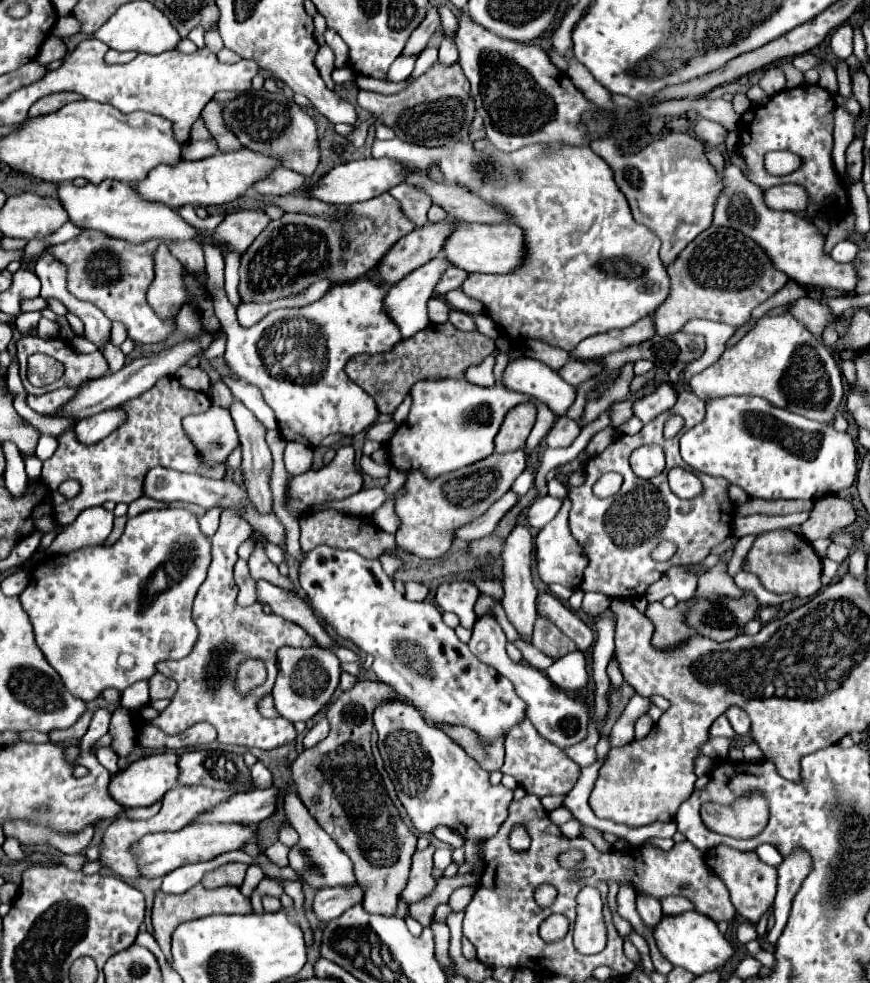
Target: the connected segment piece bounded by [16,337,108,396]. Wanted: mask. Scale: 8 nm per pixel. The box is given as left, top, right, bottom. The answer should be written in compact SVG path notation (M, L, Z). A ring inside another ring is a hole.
M22 337L18 343L16 343L16 355L18 355L18 363L20 363L20 377L22 377L22 383L24 388L29 395L43 395L44 393L50 392L50 385L44 387L35 387L28 383L26 379L26 359L32 355L32 353L44 353L44 355L50 355L54 359L58 359L66 371L64 371L64 377L58 381L58 383L52 383L51 388L60 389L60 387L80 387L82 383L90 381L90 379L98 379L102 375L106 375L108 371L108 361L104 359L104 355L100 351L96 353L90 353L90 355L84 355L84 353L78 353L68 341L60 339L60 337L50 337L50 339L42 339L42 337Z

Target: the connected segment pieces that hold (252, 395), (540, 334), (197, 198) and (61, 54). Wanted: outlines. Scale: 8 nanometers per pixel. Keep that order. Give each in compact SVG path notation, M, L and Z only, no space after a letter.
M222 377L220 381L224 381L232 389L234 397L240 399L266 425L266 429L276 429L278 427L274 411L264 403L264 397L262 397L262 393L257 386L240 379L234 379L234 377Z
M390 139L390 141L374 141L372 145L372 157L390 157L390 159L398 159L400 163L412 167L414 171L418 173L424 173L432 163L438 163L442 173L444 173L444 179L446 183L462 183L462 187L468 187L470 191L474 191L478 197L482 197L484 201L488 203L494 203L494 205L500 205L504 211L508 211L512 215L512 221L524 229L524 239L528 243L528 255L526 255L526 263L514 271L514 273L508 273L508 275L480 275L480 273L474 273L470 275L464 285L462 285L462 291L468 295L468 297L474 297L478 301L484 303L488 315L492 317L492 321L504 329L504 333L516 341L518 345L522 341L526 341L528 337L534 337L534 339L540 339L540 341L546 341L550 345L556 345L556 347L562 347L566 351L572 351L582 339L590 337L590 335L598 335L598 333L604 333L604 331L610 331L610 329L624 329L624 327L630 327L632 323L640 321L642 317L646 315L652 315L670 295L670 275L658 255L660 251L660 239L654 235L654 231L648 231L648 227L636 223L632 219L632 213L630 213L630 207L628 207L628 201L624 197L624 193L616 187L616 181L614 181L614 175L608 167L608 163L604 163L604 159L600 159L600 155L596 155L588 145L580 145L580 147L554 147L554 145L528 145L528 147L522 147L514 153L502 153L502 151L496 151L492 145L488 145L484 151L476 151L472 147L472 143L454 143L452 147L418 147L418 145L412 145L412 143L404 143L400 139Z
M242 147L232 153L216 153L212 157L200 159L200 161L184 161L174 167L158 165L154 167L148 177L140 183L132 183L136 191L148 199L148 201L160 201L172 209L178 209L182 205L224 205L230 201L236 201L242 197L254 183L266 179L272 175L274 169L278 169L282 163L280 159L272 159L264 153L252 151L248 147Z
M50 35L50 37L44 41L44 45L40 47L40 53L38 53L36 61L38 61L38 63L44 63L44 65L48 65L48 63L52 63L52 61L64 59L64 57L66 57L66 53L68 53L66 43L64 43L60 37Z

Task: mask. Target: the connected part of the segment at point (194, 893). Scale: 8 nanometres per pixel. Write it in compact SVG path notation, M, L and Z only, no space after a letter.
M202 885L192 887L186 893L180 895L164 895L162 891L156 893L154 899L154 907L152 907L152 925L154 925L154 937L160 945L160 949L166 955L166 961L172 963L172 953L170 953L170 941L172 941L172 931L184 923L184 921L192 921L192 919L200 919L212 913L250 913L252 905L250 901L240 893L238 887L218 887L218 889L204 889Z

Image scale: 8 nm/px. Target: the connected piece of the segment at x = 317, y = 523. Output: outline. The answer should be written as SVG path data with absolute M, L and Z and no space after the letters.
M326 509L320 513L310 513L300 517L300 545L304 551L312 551L318 545L328 545L336 549L352 549L368 559L378 559L384 553L394 553L398 549L394 535L376 527L366 515L350 515L336 509Z

